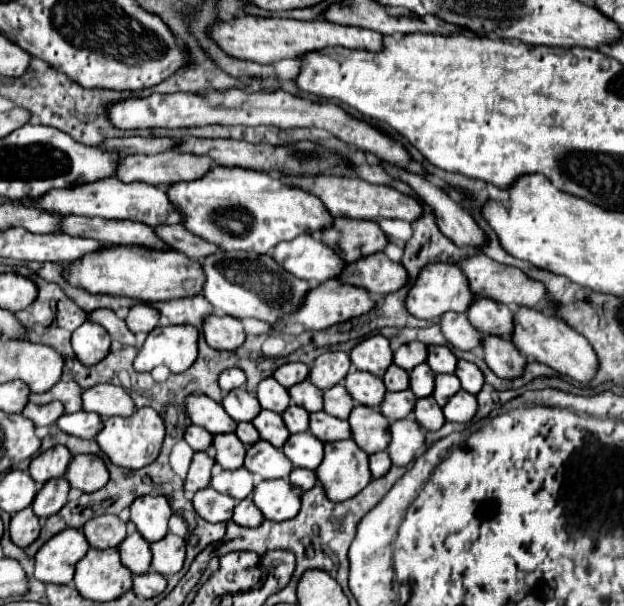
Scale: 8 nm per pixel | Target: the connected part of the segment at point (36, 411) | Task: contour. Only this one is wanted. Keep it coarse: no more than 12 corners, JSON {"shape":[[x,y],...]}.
{"shape":[[58,401],[28,403],[22,415],[36,427],[52,425],[64,415]]}

